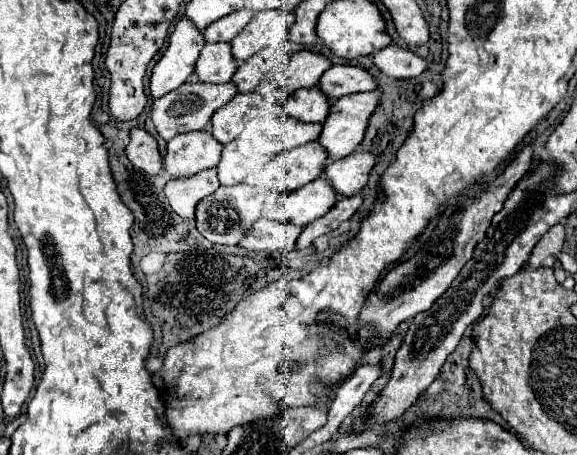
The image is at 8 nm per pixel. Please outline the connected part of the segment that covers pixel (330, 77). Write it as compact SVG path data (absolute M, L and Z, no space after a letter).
M332 65L320 79L318 87L332 99L340 99L352 93L374 91L378 81L364 69L356 65Z

